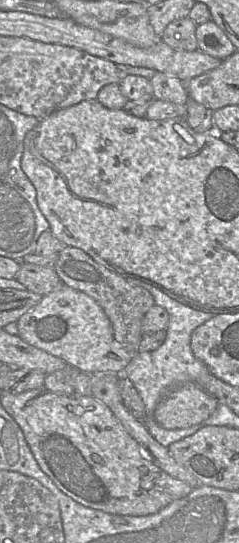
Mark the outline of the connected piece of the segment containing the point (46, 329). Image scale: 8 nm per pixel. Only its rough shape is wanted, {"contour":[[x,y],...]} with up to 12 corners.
{"contour":[[66,284],[18,336],[86,373],[123,375],[136,353],[93,298]]}

